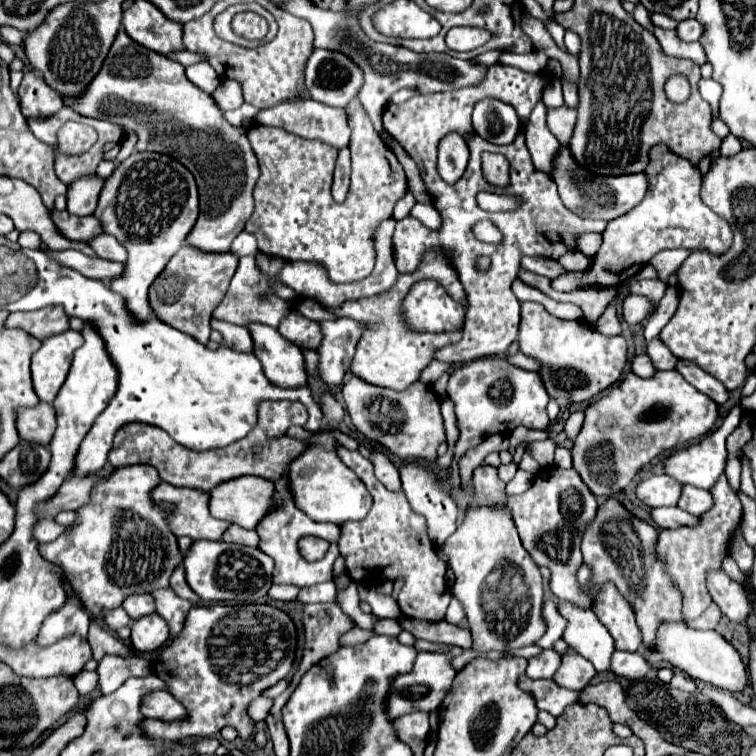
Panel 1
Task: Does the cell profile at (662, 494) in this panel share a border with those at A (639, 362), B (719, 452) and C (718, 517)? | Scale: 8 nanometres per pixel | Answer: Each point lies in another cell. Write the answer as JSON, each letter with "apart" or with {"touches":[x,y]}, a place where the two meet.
{"A":"apart","B":{"touches":[674,478]},"C":"apart"}

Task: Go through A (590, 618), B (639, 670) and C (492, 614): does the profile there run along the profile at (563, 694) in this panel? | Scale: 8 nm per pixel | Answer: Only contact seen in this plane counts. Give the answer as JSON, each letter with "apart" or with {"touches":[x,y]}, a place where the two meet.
{"A":"apart","B":"apart","C":"apart"}

